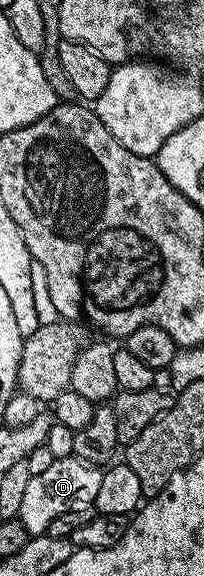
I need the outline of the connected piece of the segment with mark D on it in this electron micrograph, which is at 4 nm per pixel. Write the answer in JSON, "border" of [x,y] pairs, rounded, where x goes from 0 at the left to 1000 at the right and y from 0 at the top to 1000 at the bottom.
{"border":[[[377,793],[275,795],[221,819],[152,825],[142,840],[123,845],[123,861],[103,873],[88,901],[152,929],[225,927],[284,899],[324,892],[368,892],[382,885],[446,885],[475,868],[475,854],[495,849],[505,816],[446,809]]]}

